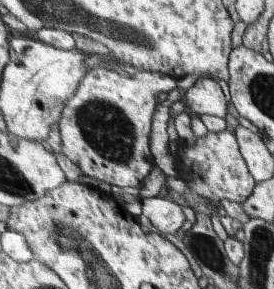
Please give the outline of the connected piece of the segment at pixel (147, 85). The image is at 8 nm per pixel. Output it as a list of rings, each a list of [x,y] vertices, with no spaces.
[[[104,66],[92,68],[80,84],[79,91],[66,103],[63,119],[59,123],[64,155],[76,164],[84,175],[105,181],[118,187],[136,187],[142,189],[146,177],[156,167],[156,161],[150,151],[152,119],[156,113],[156,95],[178,87],[176,78],[162,72],[137,70],[132,76],[120,75],[117,69],[105,69]]]

